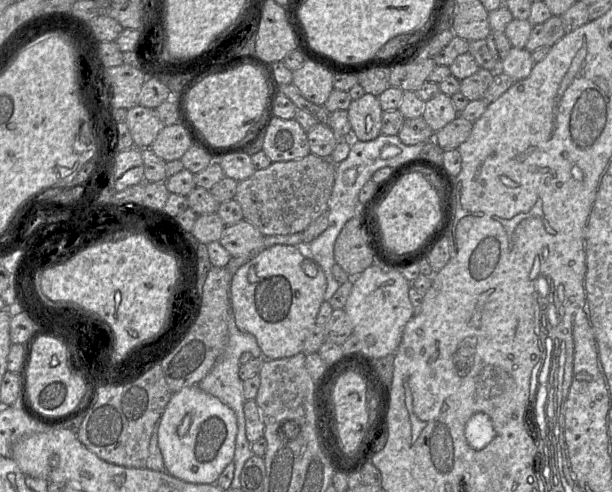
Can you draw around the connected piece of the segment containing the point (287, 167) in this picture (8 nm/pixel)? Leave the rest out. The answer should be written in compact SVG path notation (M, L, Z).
M312 153L298 160L271 162L267 168L255 170L250 177L238 181L234 199L241 206L244 219L253 224L263 236L303 232L328 209L328 199L335 180L335 165L329 158L321 158Z

